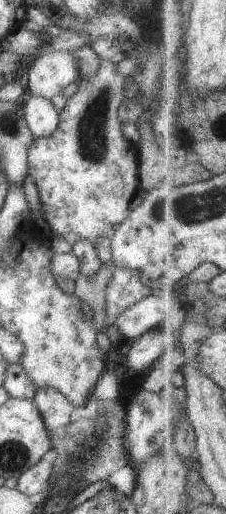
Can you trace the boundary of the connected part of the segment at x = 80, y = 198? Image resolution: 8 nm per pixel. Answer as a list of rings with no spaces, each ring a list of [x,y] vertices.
[[[100,58],[101,64],[98,71],[94,76],[90,78],[79,78],[79,84],[77,87],[77,92],[71,98],[67,99],[67,104],[63,111],[60,113],[59,125],[57,129],[49,137],[35,138],[31,146],[29,146],[28,151],[28,175],[33,176],[33,182],[37,186],[37,190],[40,194],[40,202],[42,204],[42,212],[44,213],[44,218],[49,224],[49,228],[52,229],[54,235],[63,236],[69,244],[72,246],[79,242],[79,240],[88,240],[93,246],[95,246],[97,252],[99,252],[99,257],[103,264],[108,267],[113,268],[111,278],[109,279],[108,285],[106,286],[106,324],[107,326],[113,324],[115,319],[123,310],[125,310],[129,305],[134,302],[145,298],[147,295],[151,294],[152,291],[149,290],[143,283],[140,282],[140,276],[136,270],[131,269],[119,269],[113,262],[112,254],[109,252],[112,236],[116,231],[116,228],[128,217],[131,211],[131,207],[137,202],[140,194],[147,182],[149,181],[151,174],[149,173],[148,167],[146,166],[145,154],[137,147],[135,144],[128,142],[123,135],[122,121],[119,119],[118,110],[125,104],[125,101],[130,99],[133,95],[134,83],[132,79],[123,76],[117,72],[117,63],[107,60],[107,58]]]

